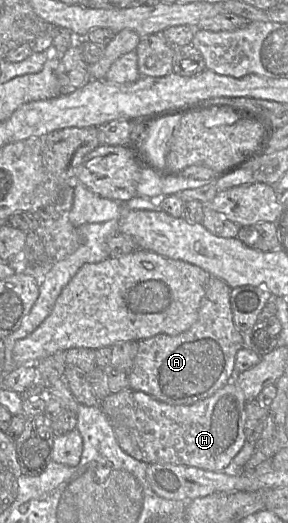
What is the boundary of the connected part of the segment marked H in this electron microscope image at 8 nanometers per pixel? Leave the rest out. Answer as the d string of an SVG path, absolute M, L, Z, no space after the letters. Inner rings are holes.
M234 377L212 396L192 405L169 405L128 387L111 393L99 406L109 419L121 449L136 460L224 472L246 443L246 402Z

